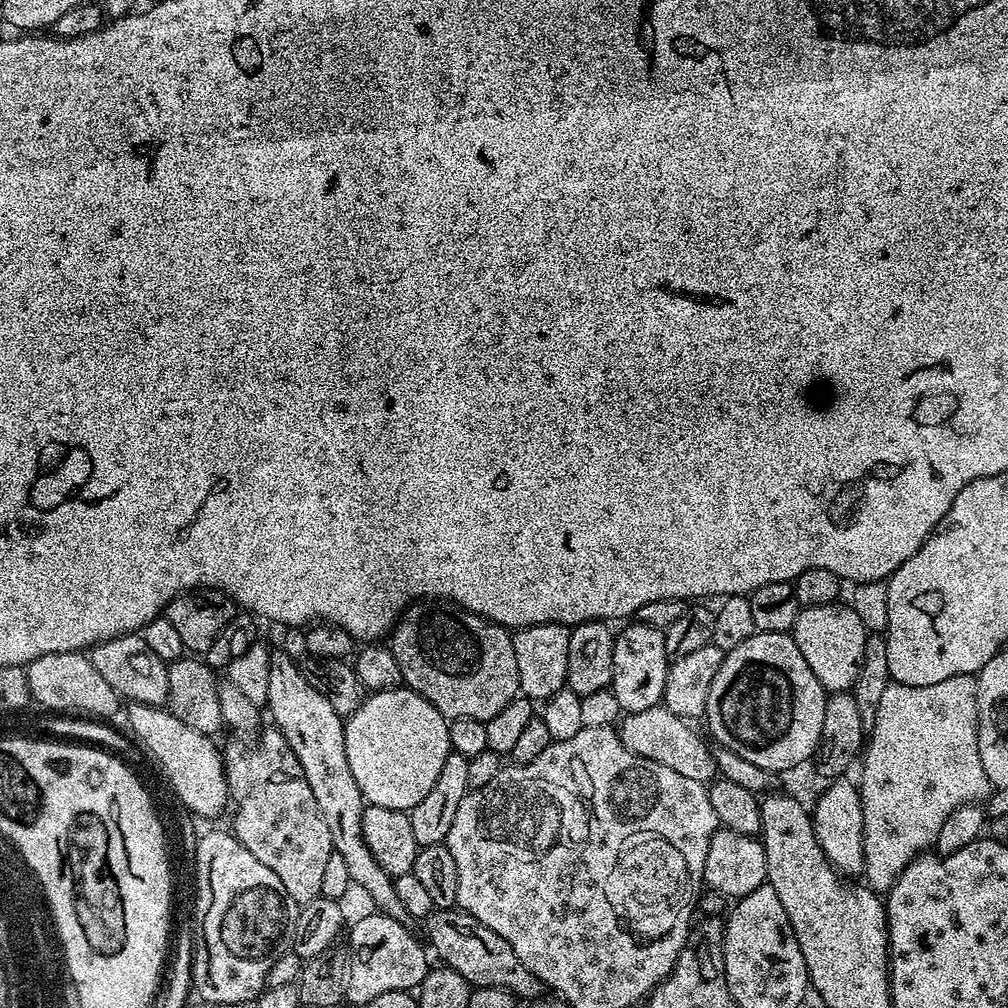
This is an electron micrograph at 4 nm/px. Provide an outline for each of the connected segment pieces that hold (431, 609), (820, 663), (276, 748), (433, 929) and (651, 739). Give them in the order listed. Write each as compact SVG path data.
M431 598L425 599L423 602L413 602L408 605L400 614L399 620L392 626L390 633L390 647L394 658L398 662L398 670L400 671L401 681L412 691L417 692L422 698L426 698L426 702L430 702L430 706L434 706L434 710L438 710L438 714L442 714L444 719L457 720L458 718L474 718L475 720L489 720L494 718L494 714L498 714L502 710L506 710L506 706L510 701L520 696L520 683L518 682L518 661L514 659L514 642L512 641L513 633L509 629L503 628L501 624L490 622L486 618L482 618L478 614L468 612L459 604L450 604L447 602L437 602Z
M837 602L826 606L801 608L790 635L794 638L798 650L802 650L806 666L814 670L814 678L822 682L824 689L829 693L846 692L851 689L853 682L858 678L862 654L866 650L869 637L862 618L854 614L851 606Z
M268 726L253 744L247 744L244 738L236 739L240 740L232 740L222 748L233 811L230 831L286 886L286 894L297 906L309 904L321 896L326 861L334 850L326 818L318 810L318 798L314 798L310 782L304 780L290 742L275 726Z
M456 908L434 910L423 924L431 951L440 955L439 963L443 967L458 970L458 974L462 974L462 978L466 978L473 988L504 988L520 1002L539 1000L545 995L544 984L534 974L530 974L526 966L522 966L510 942L506 942L502 934L494 934L490 926L482 926L482 922L468 913Z
M663 706L627 713L618 724L622 744L628 750L642 758L650 758L650 762L670 766L670 770L682 774L682 778L691 778L693 782L707 786L718 776L716 758L713 749L708 749L703 738L692 728L695 727L689 721L678 718L678 714L670 714Z

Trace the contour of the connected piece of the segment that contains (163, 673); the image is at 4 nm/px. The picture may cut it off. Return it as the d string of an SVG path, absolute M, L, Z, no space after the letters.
M133 634L110 638L90 649L90 659L94 662L94 670L114 686L114 690L125 701L134 704L149 704L151 708L167 705L170 680L168 664L150 646L146 646L143 635Z

